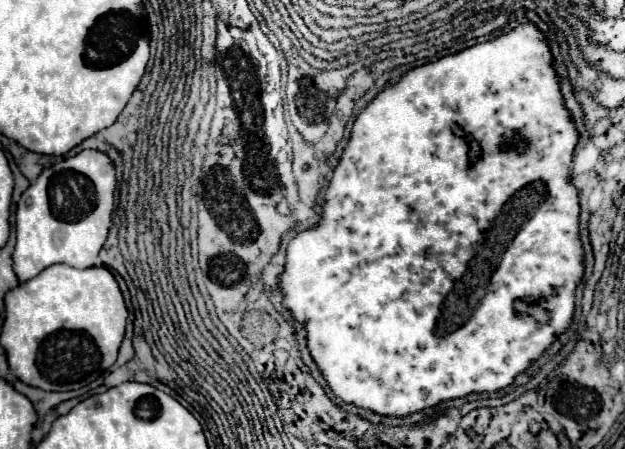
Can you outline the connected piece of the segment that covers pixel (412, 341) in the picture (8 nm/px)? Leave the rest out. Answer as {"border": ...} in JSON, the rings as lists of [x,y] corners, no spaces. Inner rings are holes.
{"border":[[[516,20],[516,24],[498,38],[406,70],[396,84],[388,84],[366,104],[354,120],[350,140],[326,188],[320,222],[292,238],[286,248],[284,272],[278,278],[282,306],[304,326],[310,356],[336,398],[380,416],[404,418],[472,392],[496,392],[510,386],[520,372],[528,370],[530,364],[572,326],[574,290],[584,276],[580,196],[570,176],[576,142],[578,130],[562,98],[548,40],[544,32],[528,20]],[[520,298],[528,302],[540,300],[540,304],[550,310],[550,320],[538,322],[536,318],[524,318],[514,306]]]}

